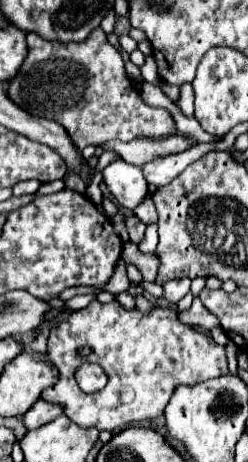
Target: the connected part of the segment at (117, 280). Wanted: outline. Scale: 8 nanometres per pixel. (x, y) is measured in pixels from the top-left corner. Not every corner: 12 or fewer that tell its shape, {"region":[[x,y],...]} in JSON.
{"region":[[118,261],[114,275],[104,289],[122,293],[130,287],[126,265]]}

